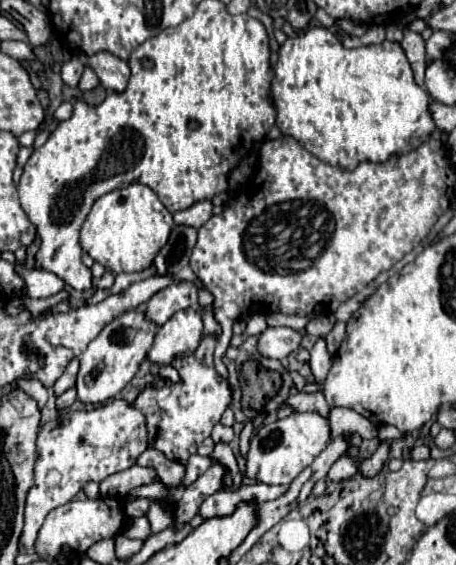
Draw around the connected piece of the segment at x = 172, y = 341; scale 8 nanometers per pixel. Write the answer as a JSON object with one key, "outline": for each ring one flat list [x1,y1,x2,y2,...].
{"outline":[[193,307,177,311,165,325,159,327,155,341,149,349,149,361,169,365,173,357,193,353,203,337,201,313]]}

